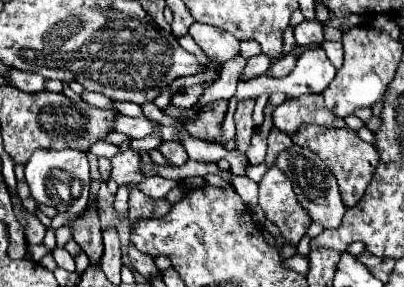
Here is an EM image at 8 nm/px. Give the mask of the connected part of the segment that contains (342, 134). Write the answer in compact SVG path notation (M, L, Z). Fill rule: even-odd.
M306 124L298 130L296 136L292 136L292 140L298 146L308 146L310 150L314 150L326 162L326 166L330 166L334 170L334 176L338 176L338 186L340 186L340 192L342 192L342 200L348 208L354 206L360 200L360 196L364 194L366 186L372 180L372 174L374 174L376 166L380 164L378 150L372 144L360 140L358 134L350 128L322 128L322 126Z

